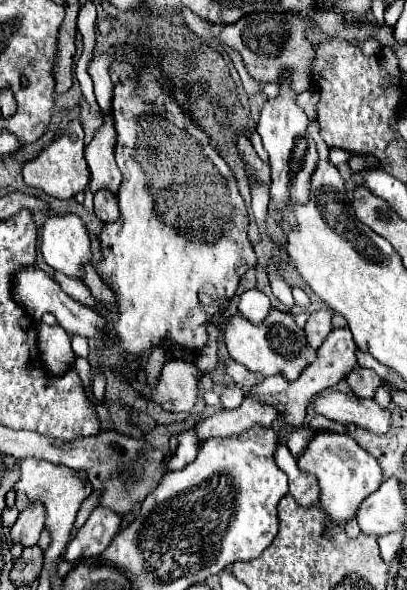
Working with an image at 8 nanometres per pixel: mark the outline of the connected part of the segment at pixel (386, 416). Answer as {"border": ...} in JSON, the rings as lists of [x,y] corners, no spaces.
{"border":[[[327,391],[313,403],[315,413],[343,425],[359,425],[375,435],[387,435],[391,429],[391,413],[373,399],[359,399],[339,391]]]}

